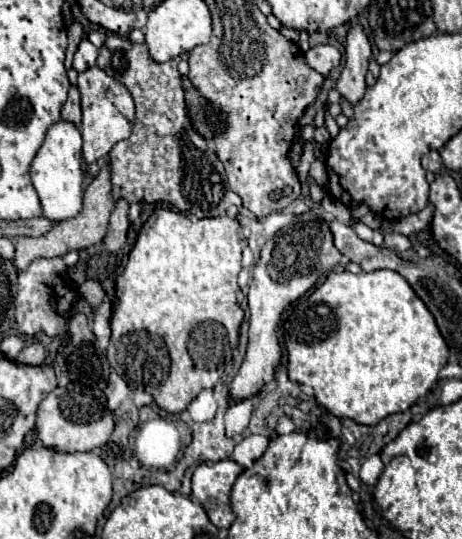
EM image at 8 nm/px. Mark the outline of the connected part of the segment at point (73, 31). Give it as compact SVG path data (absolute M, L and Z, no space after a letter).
M74 22L70 27L66 28L68 35L68 51L66 51L66 69L70 69L72 67L72 57L74 57L74 53L76 53L76 47L78 47L78 43L80 43L80 39L82 39L82 35L84 35L84 29L82 29L82 25L79 22Z

